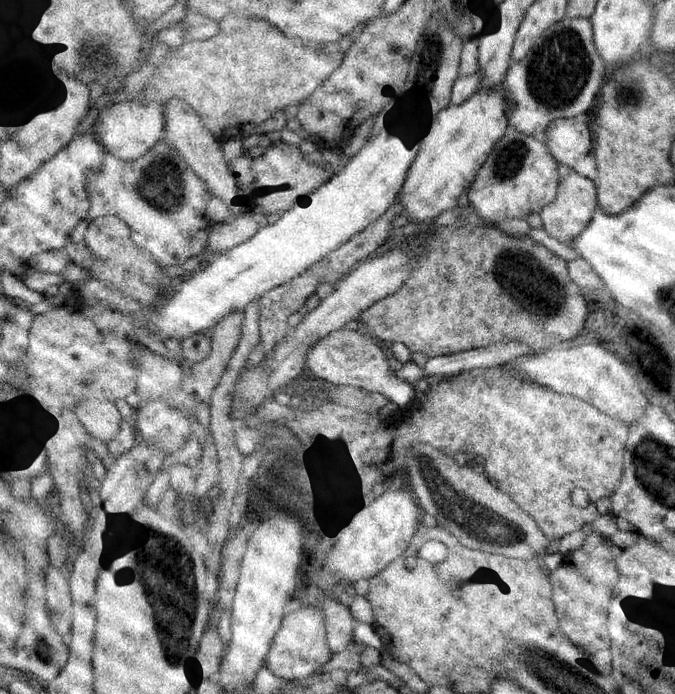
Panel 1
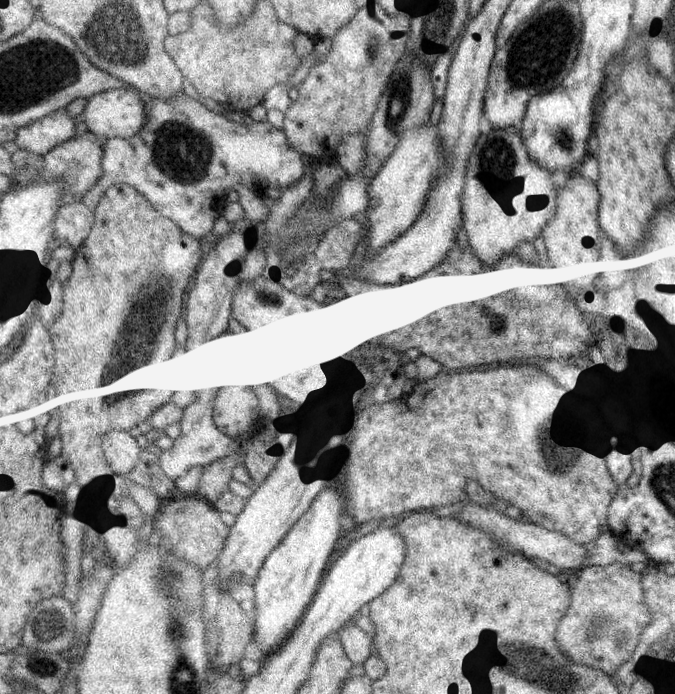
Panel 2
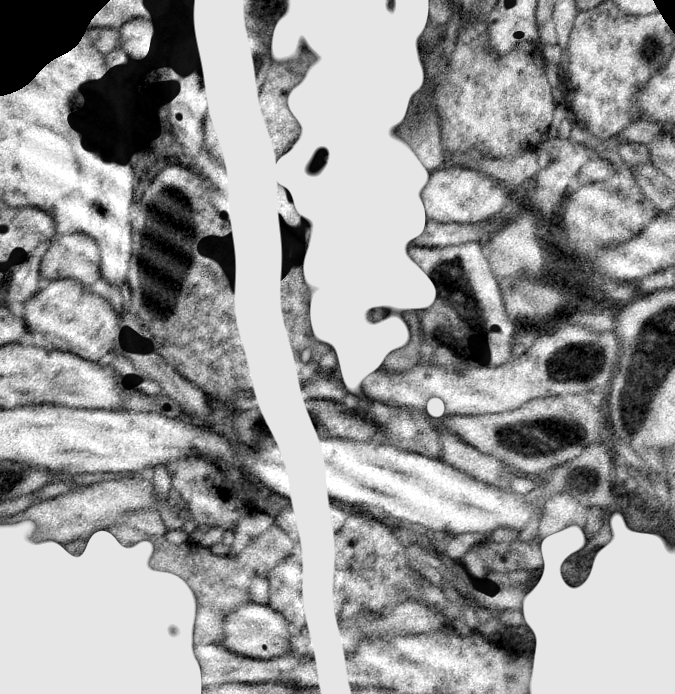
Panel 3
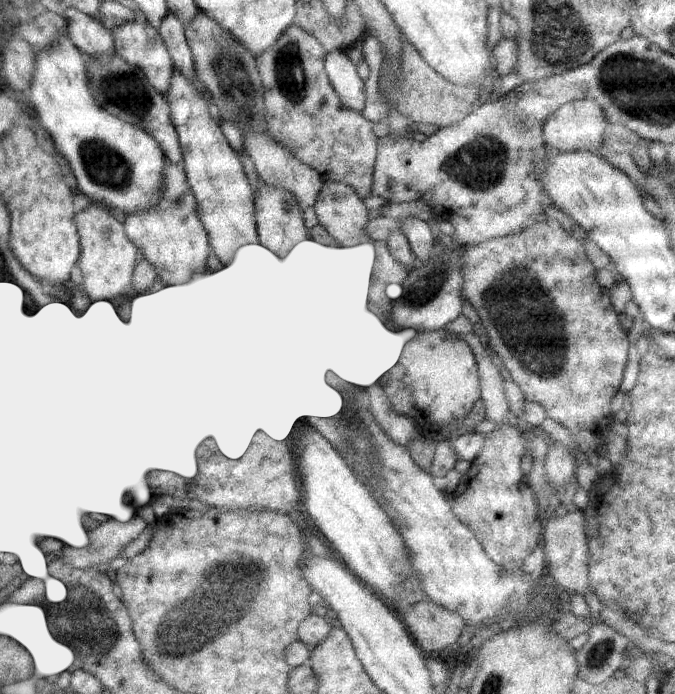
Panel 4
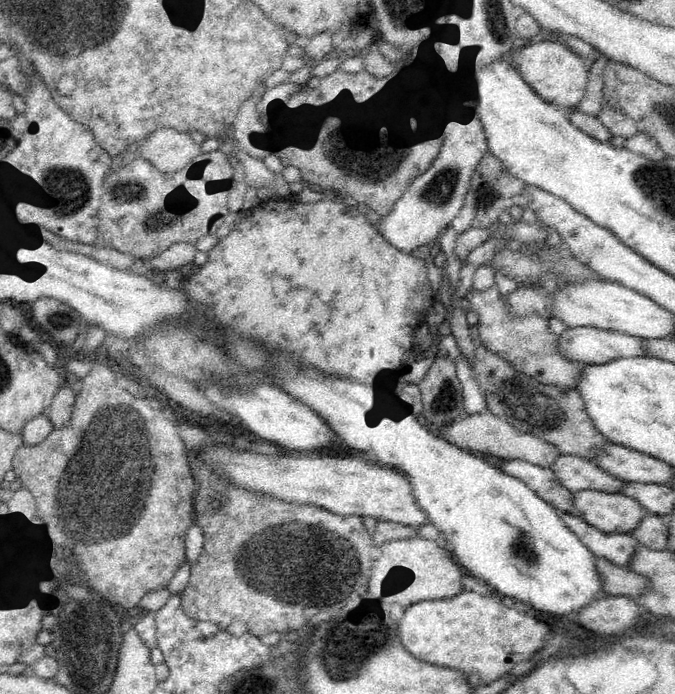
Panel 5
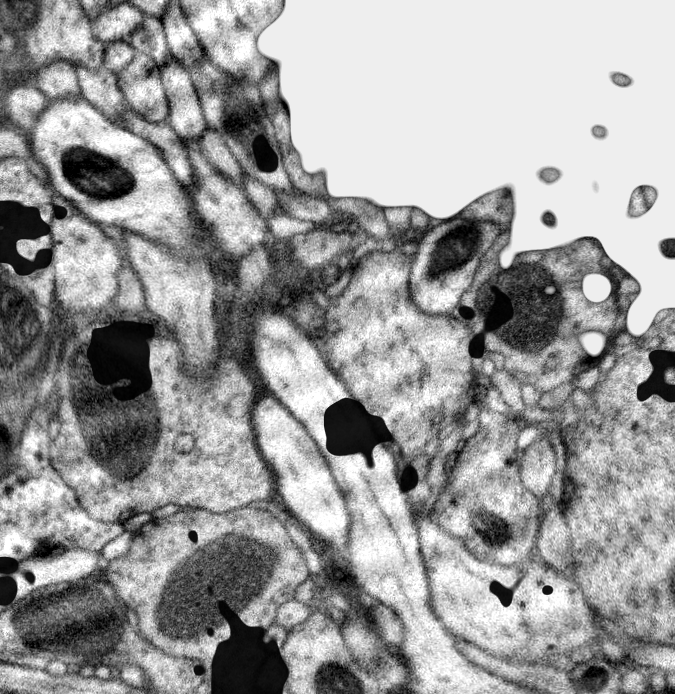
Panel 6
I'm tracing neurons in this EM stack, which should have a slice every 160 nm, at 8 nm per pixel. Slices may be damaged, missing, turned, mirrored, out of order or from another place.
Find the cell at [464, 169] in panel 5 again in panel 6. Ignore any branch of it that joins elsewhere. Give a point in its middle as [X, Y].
[439, 271]

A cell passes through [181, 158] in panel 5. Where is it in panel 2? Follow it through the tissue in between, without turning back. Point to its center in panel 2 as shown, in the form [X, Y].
[124, 452]

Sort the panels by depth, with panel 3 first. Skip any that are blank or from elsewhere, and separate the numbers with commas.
3, 1, 2, 4, 6, 5

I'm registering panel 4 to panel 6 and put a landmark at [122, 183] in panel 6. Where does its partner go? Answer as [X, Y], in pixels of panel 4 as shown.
[133, 181]

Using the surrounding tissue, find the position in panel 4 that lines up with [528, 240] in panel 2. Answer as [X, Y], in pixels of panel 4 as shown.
[151, 240]

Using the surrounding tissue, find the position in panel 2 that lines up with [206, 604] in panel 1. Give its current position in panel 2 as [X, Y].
[212, 613]

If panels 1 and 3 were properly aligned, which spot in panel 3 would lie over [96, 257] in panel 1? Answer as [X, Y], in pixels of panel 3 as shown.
[415, 585]

